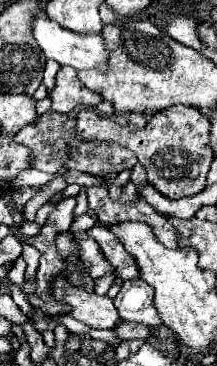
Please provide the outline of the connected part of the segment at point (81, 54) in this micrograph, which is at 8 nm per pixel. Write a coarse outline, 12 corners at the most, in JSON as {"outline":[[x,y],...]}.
{"outline":[[36,17],[34,39],[46,59],[106,73],[102,35],[72,33]]}

